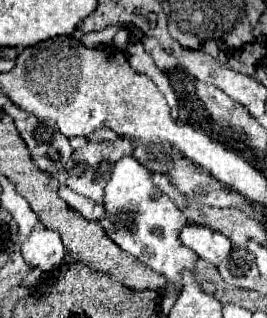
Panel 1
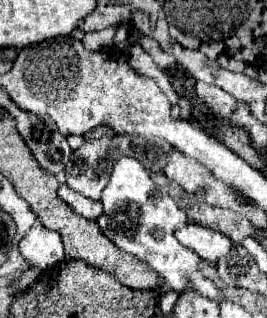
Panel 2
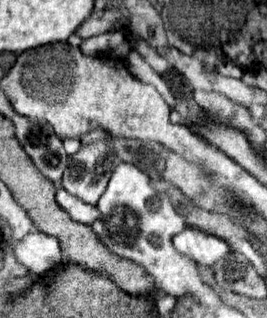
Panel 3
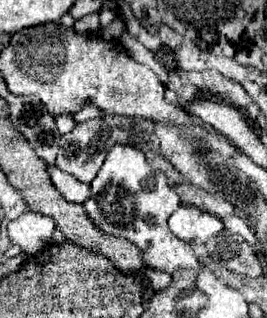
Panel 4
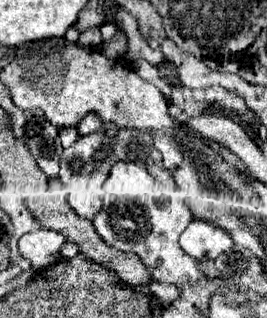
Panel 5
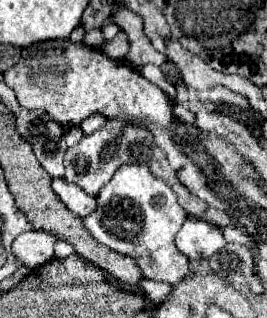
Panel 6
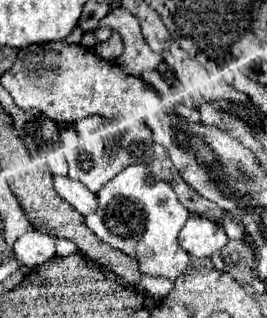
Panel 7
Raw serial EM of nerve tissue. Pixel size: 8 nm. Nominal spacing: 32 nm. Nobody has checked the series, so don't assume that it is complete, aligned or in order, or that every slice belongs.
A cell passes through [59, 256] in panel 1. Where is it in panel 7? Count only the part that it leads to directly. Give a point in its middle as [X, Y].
[32, 250]

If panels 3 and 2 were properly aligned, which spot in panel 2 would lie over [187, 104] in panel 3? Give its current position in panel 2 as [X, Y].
[189, 99]

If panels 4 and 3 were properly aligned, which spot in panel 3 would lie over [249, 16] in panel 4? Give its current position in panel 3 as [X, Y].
[256, 38]

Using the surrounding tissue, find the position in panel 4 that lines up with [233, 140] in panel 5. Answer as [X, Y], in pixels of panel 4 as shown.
[230, 125]

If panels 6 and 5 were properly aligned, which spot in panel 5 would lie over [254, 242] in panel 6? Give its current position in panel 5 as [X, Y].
[259, 243]

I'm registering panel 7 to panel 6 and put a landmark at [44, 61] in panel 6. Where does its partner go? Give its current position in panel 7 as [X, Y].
[41, 62]

